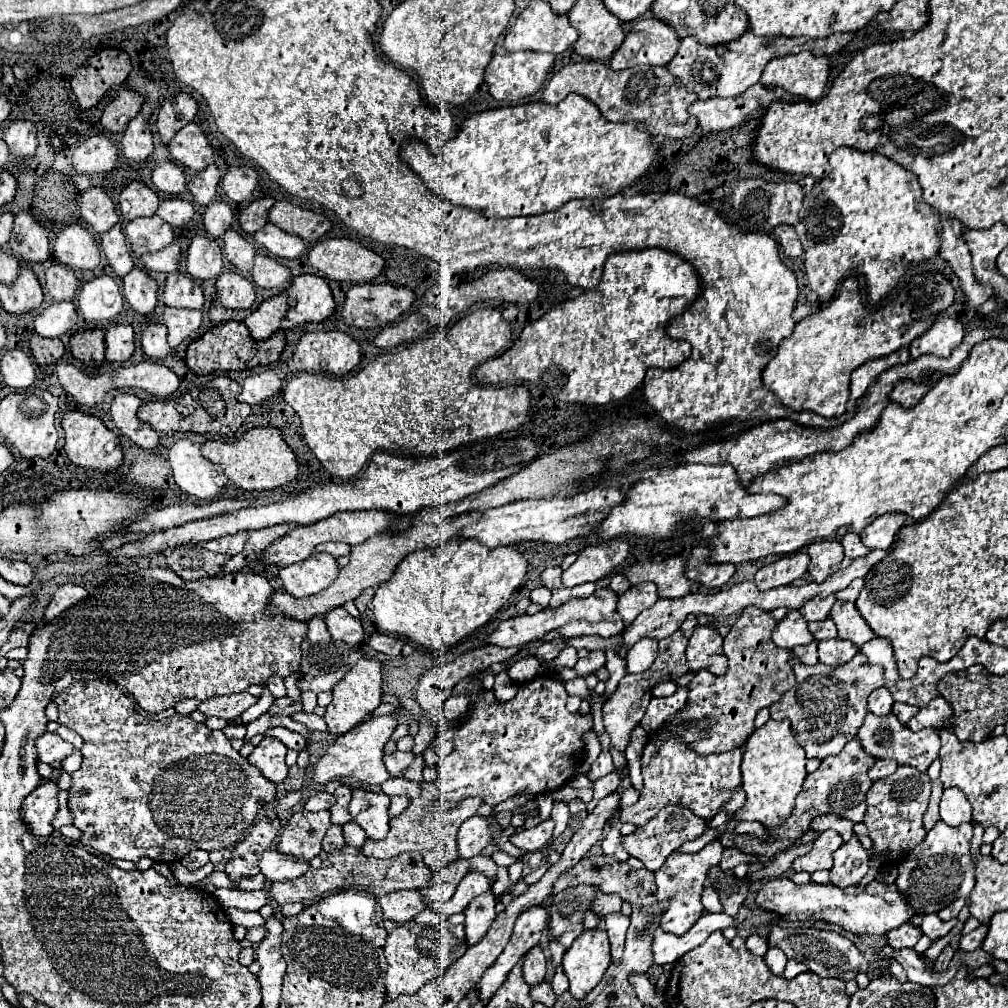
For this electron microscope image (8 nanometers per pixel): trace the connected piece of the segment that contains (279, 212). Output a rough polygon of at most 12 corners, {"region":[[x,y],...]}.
{"region":[[276,202],[268,218],[316,242],[332,228],[324,214]]}

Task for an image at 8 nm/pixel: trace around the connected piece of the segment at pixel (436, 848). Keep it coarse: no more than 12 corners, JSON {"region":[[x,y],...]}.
{"region":[[434,784],[390,820],[384,840],[368,840],[366,856],[416,850],[432,872],[456,854],[456,832],[480,798],[466,798],[430,822]]}

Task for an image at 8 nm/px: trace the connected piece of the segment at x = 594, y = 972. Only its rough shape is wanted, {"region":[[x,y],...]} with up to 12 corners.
{"region":[[604,928],[584,930],[562,968],[582,998],[610,966]]}

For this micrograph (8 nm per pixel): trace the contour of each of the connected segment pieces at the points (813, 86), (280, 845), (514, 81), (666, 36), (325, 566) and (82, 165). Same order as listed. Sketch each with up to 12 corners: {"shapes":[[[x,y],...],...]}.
{"shapes":[[[810,52],[772,58],[760,78],[820,100],[828,58]],[[300,810],[274,848],[310,862],[322,850],[330,810]],[[494,56],[484,82],[496,100],[540,90],[554,56]],[[656,18],[638,20],[608,68],[666,66],[680,38]],[[312,554],[280,568],[286,592],[304,598],[338,576],[330,554]],[[92,136],[72,156],[80,174],[110,172],[118,150],[106,136]]]}

